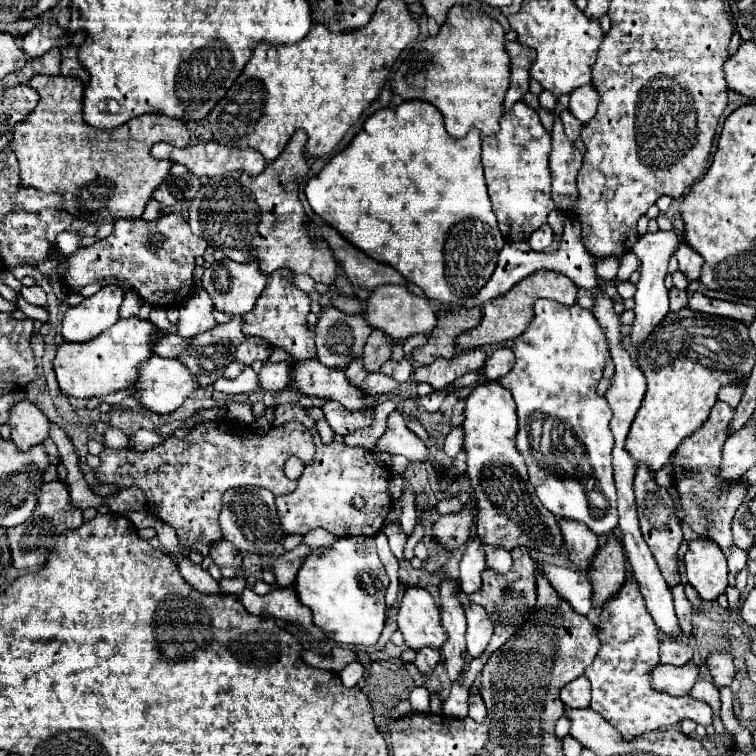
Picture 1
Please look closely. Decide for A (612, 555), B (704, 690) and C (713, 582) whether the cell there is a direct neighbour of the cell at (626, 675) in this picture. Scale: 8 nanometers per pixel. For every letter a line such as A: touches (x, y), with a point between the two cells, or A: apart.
A: touches (615, 593)
B: touches (706, 703)
C: apart

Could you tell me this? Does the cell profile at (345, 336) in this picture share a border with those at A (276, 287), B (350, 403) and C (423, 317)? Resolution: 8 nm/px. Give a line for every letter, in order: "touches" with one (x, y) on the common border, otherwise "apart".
A: touches (314, 342)
B: touches (327, 365)
C: touches (368, 322)

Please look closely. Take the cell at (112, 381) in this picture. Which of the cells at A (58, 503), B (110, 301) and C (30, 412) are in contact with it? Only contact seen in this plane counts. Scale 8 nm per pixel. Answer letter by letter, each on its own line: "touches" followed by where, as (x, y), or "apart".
A: apart
B: touches (93, 337)
C: apart

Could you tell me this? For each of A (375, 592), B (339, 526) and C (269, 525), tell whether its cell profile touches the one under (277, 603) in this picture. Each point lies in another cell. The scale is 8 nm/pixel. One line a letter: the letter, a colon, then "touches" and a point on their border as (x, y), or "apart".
A: touches (311, 613)
B: apart
C: apart

